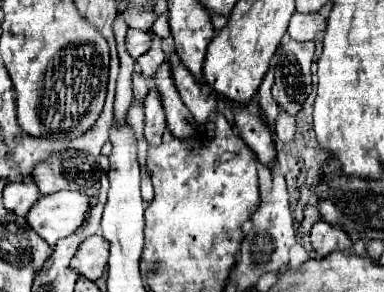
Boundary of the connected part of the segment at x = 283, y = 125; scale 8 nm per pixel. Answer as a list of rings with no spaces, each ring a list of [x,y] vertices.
[[[282,111],[280,117],[278,117],[276,123],[274,123],[274,133],[276,133],[276,137],[278,137],[282,143],[292,141],[294,135],[296,135],[296,119]]]

